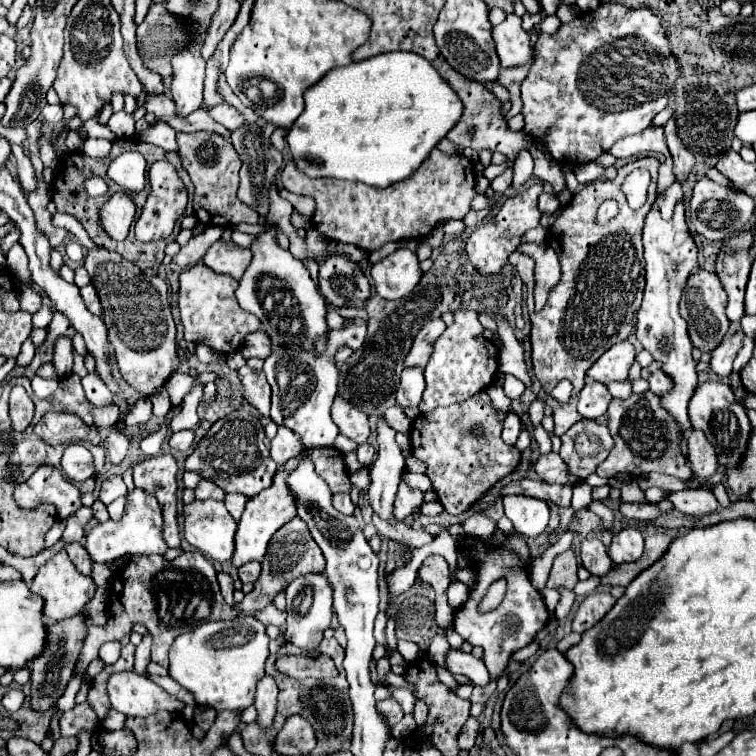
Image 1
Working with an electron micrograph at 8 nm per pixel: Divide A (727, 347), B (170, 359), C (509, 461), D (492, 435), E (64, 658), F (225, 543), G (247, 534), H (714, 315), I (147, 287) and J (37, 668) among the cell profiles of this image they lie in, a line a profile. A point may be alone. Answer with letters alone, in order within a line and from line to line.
A
B I
C D
E J
F
G
H

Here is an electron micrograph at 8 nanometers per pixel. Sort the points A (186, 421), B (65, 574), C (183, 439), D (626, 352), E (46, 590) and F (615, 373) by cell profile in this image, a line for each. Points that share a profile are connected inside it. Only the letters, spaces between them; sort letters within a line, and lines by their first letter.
A
B E
C
D F

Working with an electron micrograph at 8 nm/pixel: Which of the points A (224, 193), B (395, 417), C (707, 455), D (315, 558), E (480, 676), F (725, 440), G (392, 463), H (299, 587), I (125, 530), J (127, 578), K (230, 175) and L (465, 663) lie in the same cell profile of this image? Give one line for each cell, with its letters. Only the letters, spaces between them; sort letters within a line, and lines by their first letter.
A K
B
C
D
E L
F
G
H
I
J

